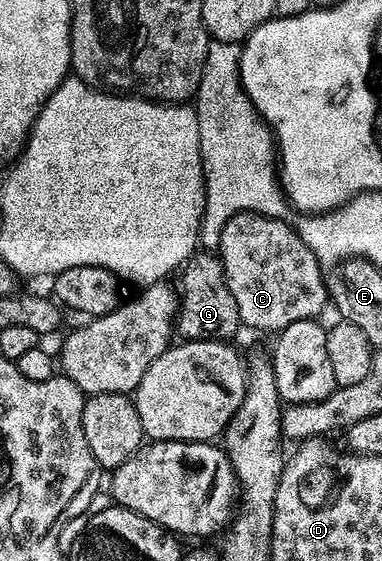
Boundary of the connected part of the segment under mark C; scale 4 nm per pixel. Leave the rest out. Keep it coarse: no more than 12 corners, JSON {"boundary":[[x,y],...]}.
{"boundary":[[285,218],[223,226],[225,284],[247,329],[282,332],[330,303]]}

